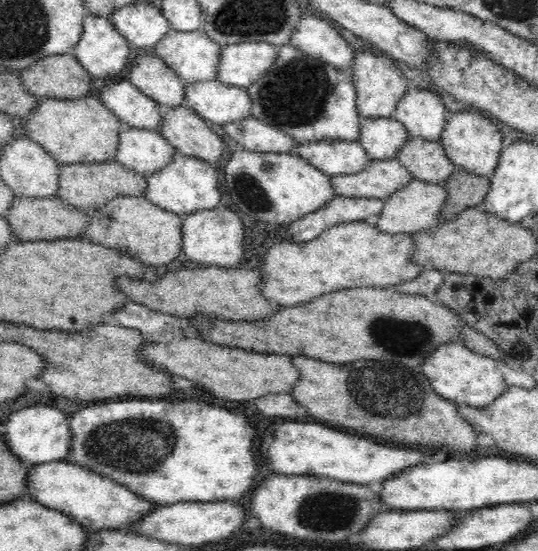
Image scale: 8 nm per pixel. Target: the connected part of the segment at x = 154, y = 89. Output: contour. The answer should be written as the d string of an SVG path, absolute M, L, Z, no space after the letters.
M139 56L130 71L130 82L154 99L164 115L182 105L186 84L159 56Z

